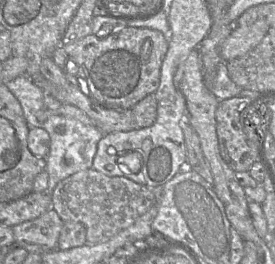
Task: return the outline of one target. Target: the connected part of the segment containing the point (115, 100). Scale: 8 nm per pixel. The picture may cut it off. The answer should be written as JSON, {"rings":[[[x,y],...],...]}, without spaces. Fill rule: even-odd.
{"rings":[[[127,26],[104,38],[90,34],[73,43],[60,44],[51,58],[68,82],[79,87],[85,95],[97,102],[107,103],[111,108],[131,109],[158,89],[168,47],[168,37],[161,31]],[[146,39],[151,40],[150,53],[143,51]]]}

